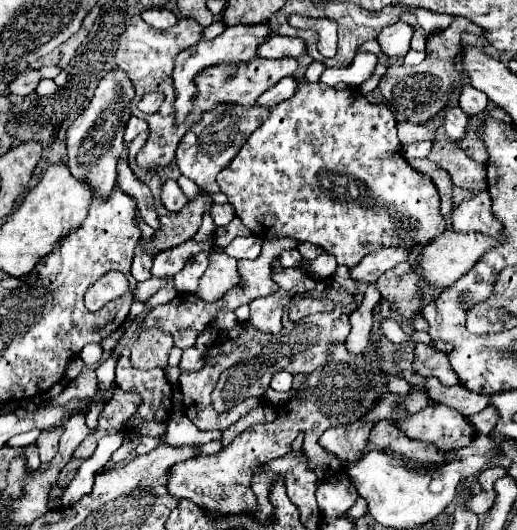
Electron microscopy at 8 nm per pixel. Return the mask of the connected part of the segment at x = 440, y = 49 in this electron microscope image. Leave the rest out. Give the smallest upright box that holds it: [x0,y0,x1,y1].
[366,17,483,125]

